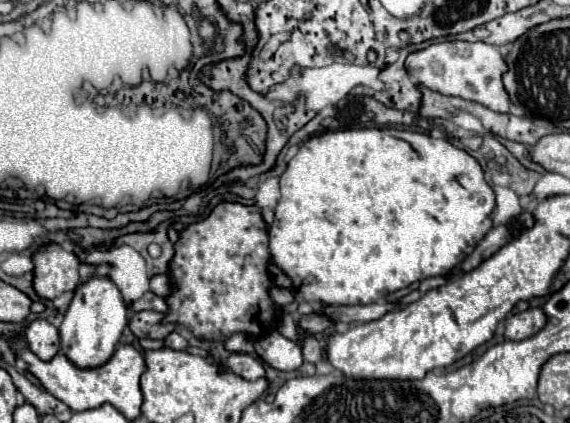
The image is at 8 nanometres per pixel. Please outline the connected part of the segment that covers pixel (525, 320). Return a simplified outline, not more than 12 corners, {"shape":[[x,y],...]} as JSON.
{"shape":[[527,309],[505,319],[505,337],[521,341],[545,325],[541,309]]}

